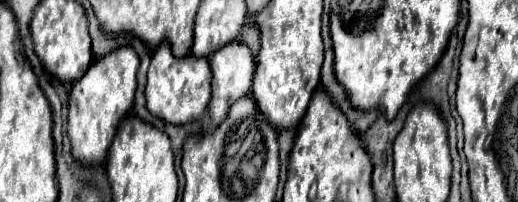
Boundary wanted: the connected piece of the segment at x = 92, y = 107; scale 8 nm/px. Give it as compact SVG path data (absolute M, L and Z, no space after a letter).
M124 46L116 52L96 60L88 68L88 72L74 82L70 90L70 114L68 114L68 138L72 156L84 166L100 164L108 156L108 146L116 136L116 130L128 110L134 104L136 92L136 72L138 72L138 56L134 48Z

